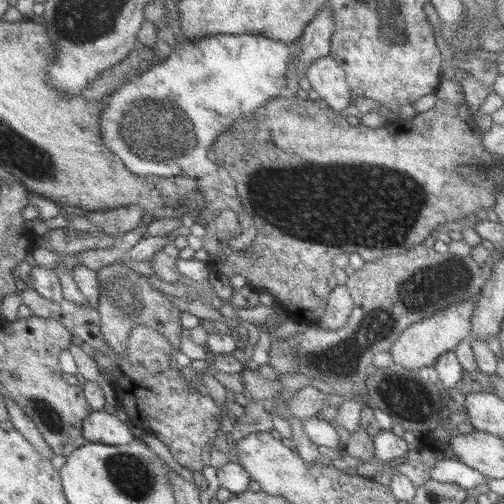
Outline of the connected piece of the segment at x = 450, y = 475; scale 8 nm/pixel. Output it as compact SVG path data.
M438 458L436 464L430 470L432 480L455 484L472 492L476 486L486 482L487 478L476 470L472 470L458 459Z

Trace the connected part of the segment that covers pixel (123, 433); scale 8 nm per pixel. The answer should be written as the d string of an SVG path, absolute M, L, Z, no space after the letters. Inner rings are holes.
M92 411L82 421L86 442L118 446L128 444L135 437L125 422L107 411Z

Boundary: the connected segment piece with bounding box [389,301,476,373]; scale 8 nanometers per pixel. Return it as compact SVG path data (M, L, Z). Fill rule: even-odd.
M462 301L456 303L432 316L428 316L418 322L410 324L408 328L401 331L401 335L394 341L390 348L392 363L417 373L424 367L432 367L436 360L445 353L453 352L461 340L471 334L471 318L476 301Z

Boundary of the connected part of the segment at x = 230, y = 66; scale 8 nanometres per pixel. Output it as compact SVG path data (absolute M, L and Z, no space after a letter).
M227 34L184 40L171 50L169 56L160 59L160 62L147 68L144 73L130 78L106 98L106 108L100 112L99 120L102 142L135 175L174 177L183 174L196 180L208 212L218 216L221 210L230 209L238 214L242 238L238 238L238 244L232 244L232 248L249 248L260 238L260 234L255 222L244 214L237 194L235 175L221 169L207 154L217 137L230 126L235 126L240 119L250 116L251 112L269 100L288 94L285 74L291 53L292 47L282 41L258 35Z

